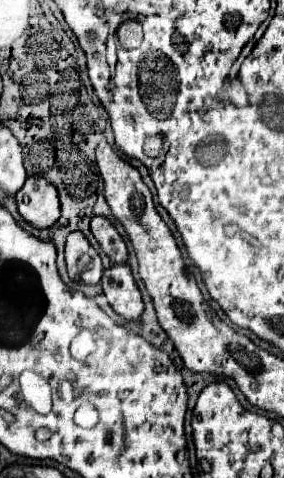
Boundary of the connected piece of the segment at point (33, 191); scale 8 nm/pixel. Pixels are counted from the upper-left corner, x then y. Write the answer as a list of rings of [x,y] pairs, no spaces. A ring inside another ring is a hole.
[[[28,177],[26,185],[20,189],[20,193],[16,193],[16,205],[18,205],[18,211],[24,217],[24,221],[36,229],[48,229],[60,219],[58,193],[54,191],[54,185],[50,185],[44,177]]]

